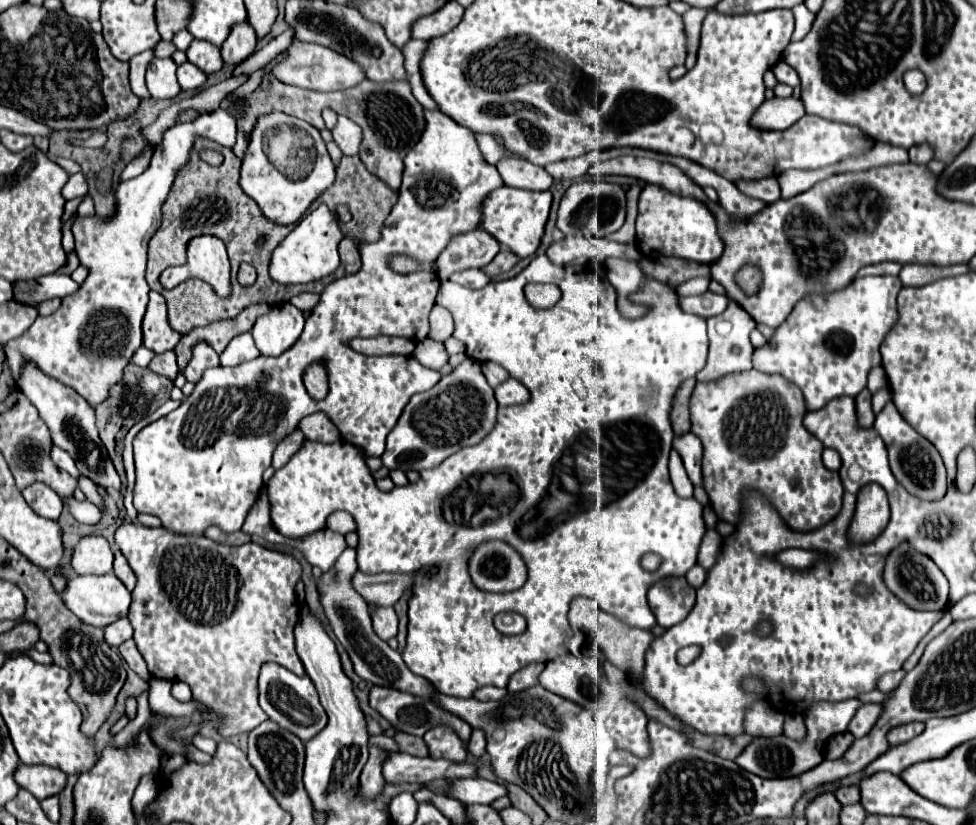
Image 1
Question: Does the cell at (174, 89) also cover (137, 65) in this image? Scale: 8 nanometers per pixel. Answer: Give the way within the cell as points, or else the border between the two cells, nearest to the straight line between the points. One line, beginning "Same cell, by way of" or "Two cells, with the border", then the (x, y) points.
Two cells, with the border (151, 96), (149, 94), (148, 88), (146, 87), (145, 68), (148, 68), (150, 61), (152, 61), (152, 59), (155, 57)

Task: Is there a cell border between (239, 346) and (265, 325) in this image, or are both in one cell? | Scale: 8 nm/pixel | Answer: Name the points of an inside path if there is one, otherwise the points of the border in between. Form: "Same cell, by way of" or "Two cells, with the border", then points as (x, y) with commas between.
Two cells, with the border (250, 332), (252, 334), (252, 337), (255, 339), (256, 347), (260, 350), (261, 354)

